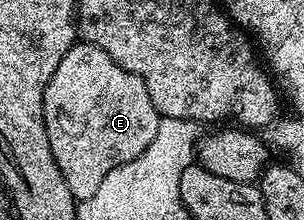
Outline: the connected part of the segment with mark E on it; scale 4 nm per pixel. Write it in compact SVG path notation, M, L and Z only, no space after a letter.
M88 43L73 44L71 51L63 55L59 67L55 67L55 75L51 75L47 91L43 91L43 119L47 139L51 143L51 155L55 155L55 163L59 163L59 171L63 171L63 179L67 179L71 195L79 203L95 195L99 183L107 179L107 171L115 171L115 167L131 163L131 159L147 152L159 133L161 117L155 103L151 103L151 95L147 95L143 79L119 67L107 51Z

